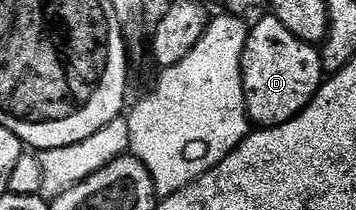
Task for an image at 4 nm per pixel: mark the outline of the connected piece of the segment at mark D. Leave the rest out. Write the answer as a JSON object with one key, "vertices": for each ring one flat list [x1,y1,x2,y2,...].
{"vertices":[[266,16,252,25,243,54,243,84,248,119,256,127,280,126,303,111,325,81,318,49,302,42,281,20]]}

